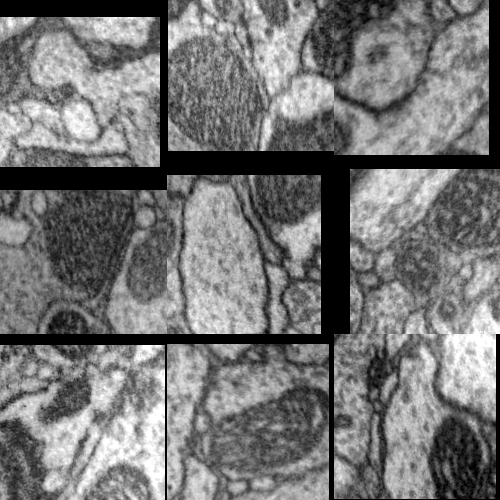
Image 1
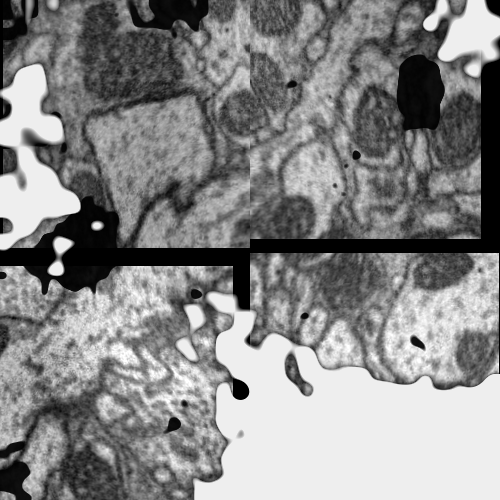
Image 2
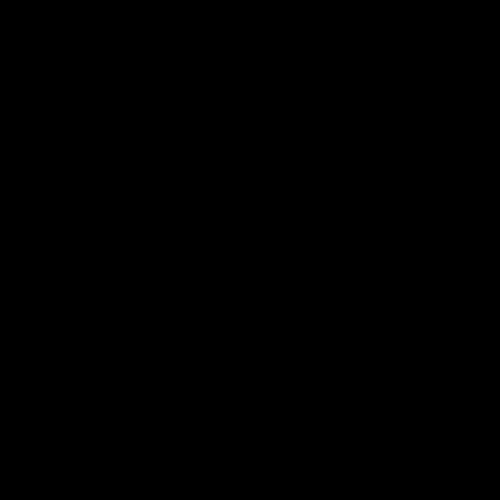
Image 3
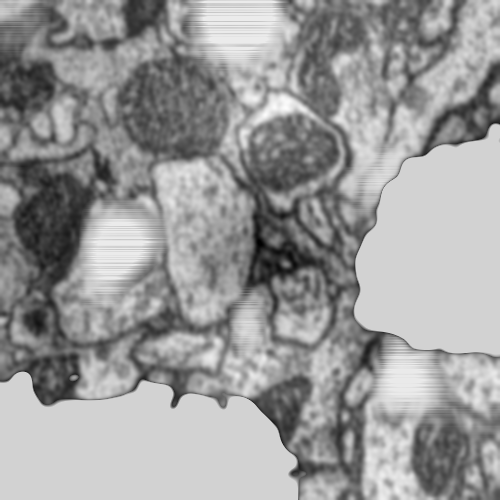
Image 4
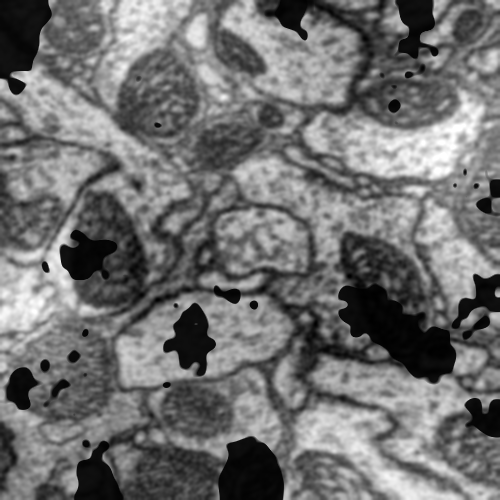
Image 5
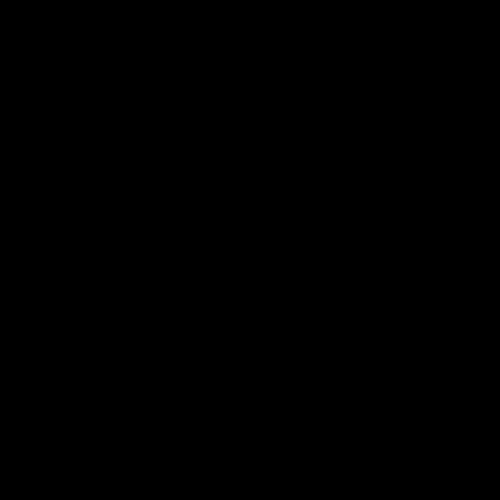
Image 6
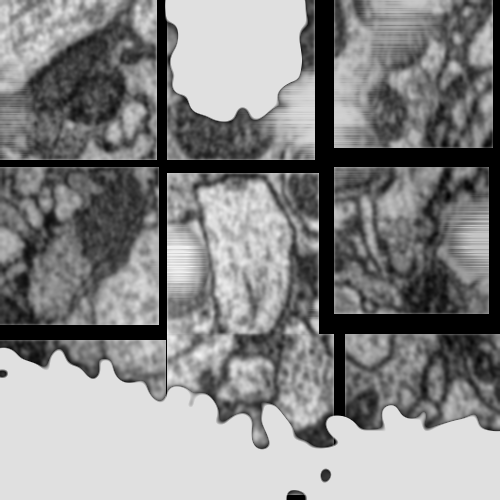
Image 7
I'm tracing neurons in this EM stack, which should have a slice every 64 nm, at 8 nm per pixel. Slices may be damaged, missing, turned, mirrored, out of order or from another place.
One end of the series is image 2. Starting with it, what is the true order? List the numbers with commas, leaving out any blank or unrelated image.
2, 7, 4, 5, 1

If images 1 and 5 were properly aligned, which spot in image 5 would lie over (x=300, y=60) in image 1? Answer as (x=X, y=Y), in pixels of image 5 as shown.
(x=33, y=270)

